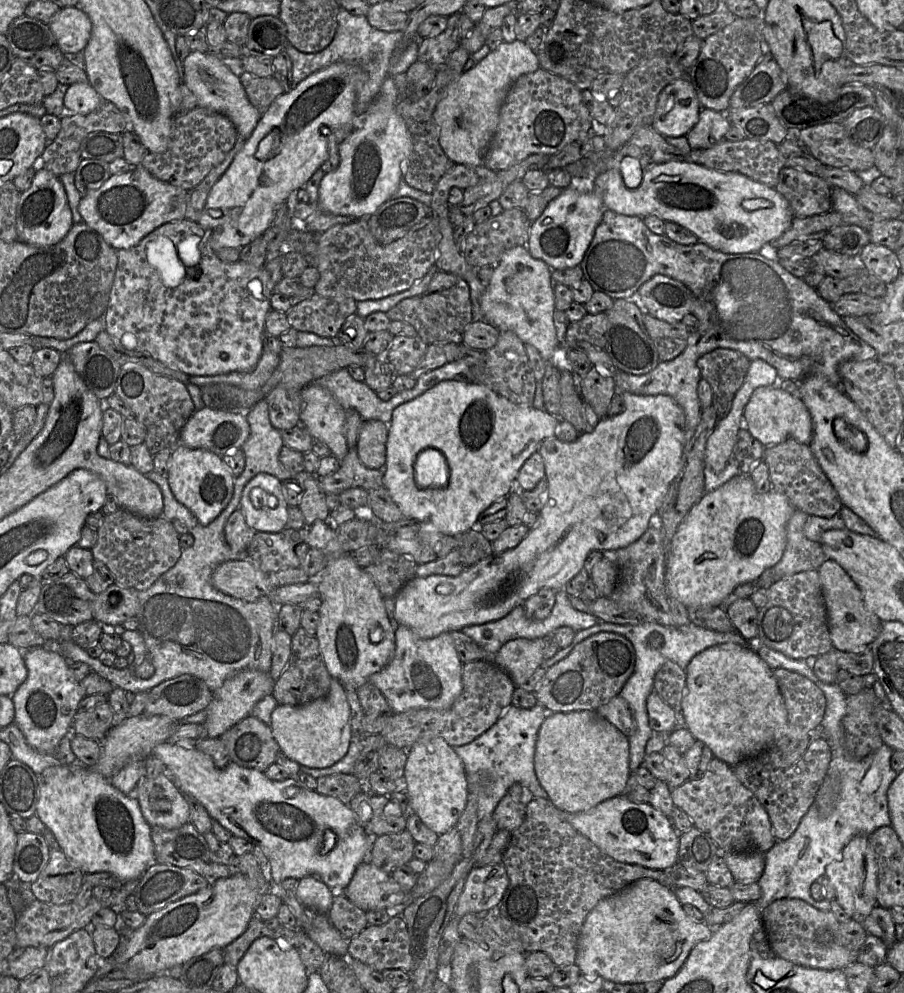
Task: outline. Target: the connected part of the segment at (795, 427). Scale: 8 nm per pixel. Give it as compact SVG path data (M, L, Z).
M760 387L752 395L743 414L743 425L765 448L795 440L809 445L813 438L810 412L800 397L791 395L780 387Z

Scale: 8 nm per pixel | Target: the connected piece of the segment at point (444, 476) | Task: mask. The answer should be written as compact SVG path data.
M436 449L419 453L414 463L415 482L420 488L442 488L449 482L450 472L445 456Z

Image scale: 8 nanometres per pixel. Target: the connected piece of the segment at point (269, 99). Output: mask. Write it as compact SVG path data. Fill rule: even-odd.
M244 71L239 75L250 103L262 115L271 103L284 93L282 85L272 77L258 77Z

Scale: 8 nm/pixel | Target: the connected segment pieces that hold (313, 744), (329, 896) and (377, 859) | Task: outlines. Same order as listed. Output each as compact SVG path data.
M331 678L326 696L301 706L278 705L271 715L271 730L280 751L300 766L327 768L341 760L353 740L350 706L344 685Z
M313 876L300 879L294 894L305 908L324 914L330 911L334 897L333 892L320 879Z
M406 829L399 833L377 836L369 853L369 862L390 875L395 868L407 865L414 858L415 844Z

